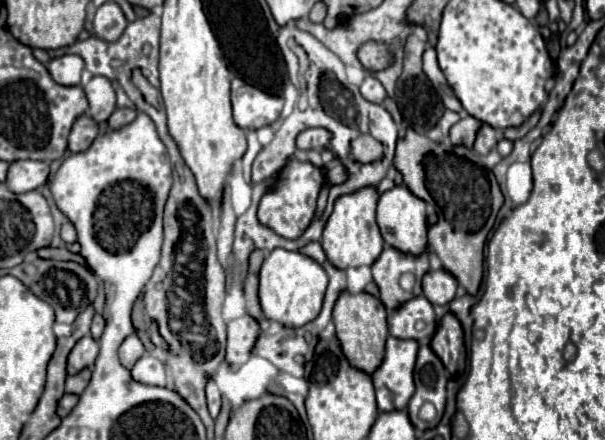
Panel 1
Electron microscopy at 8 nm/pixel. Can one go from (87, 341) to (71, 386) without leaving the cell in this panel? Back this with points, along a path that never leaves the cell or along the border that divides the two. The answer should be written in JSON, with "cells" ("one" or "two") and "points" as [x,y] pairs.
{"cells":"two","points":[[69,375],[77,374],[78,372],[80,372],[81,369],[86,368],[86,366],[92,367]]}

